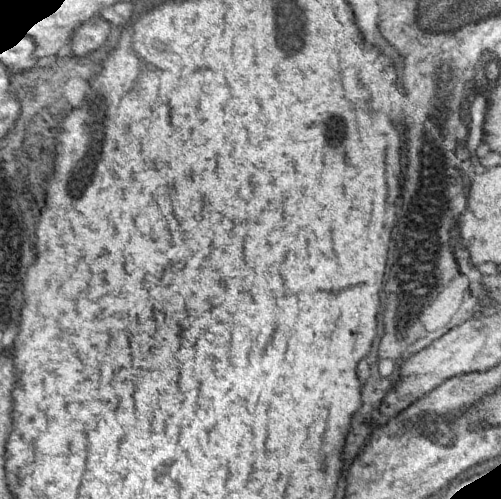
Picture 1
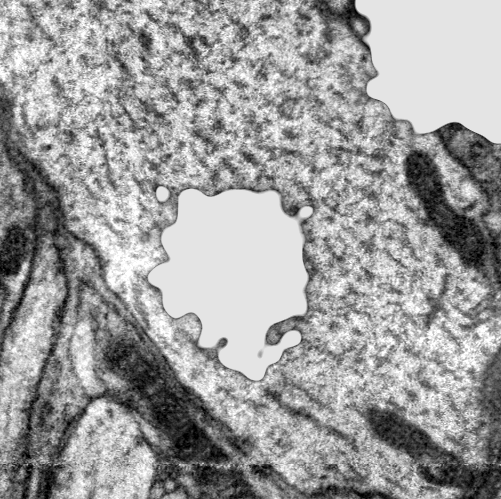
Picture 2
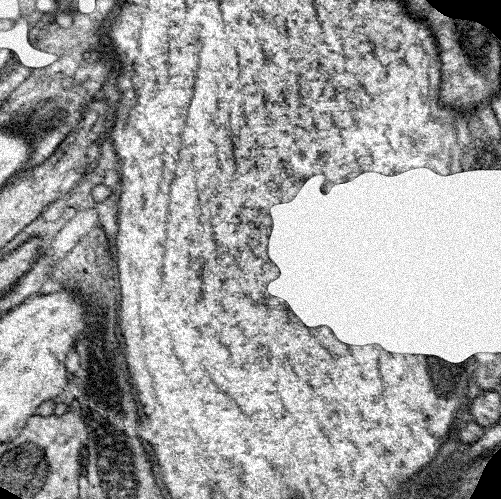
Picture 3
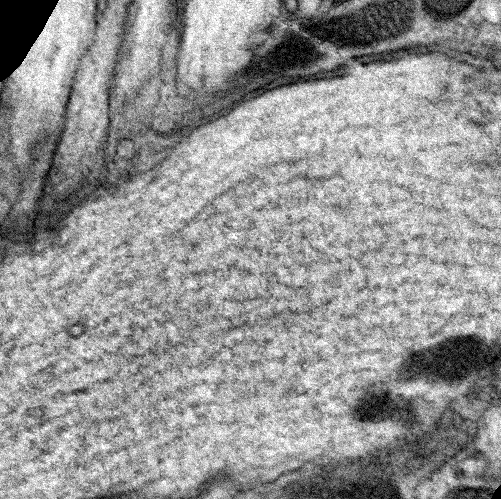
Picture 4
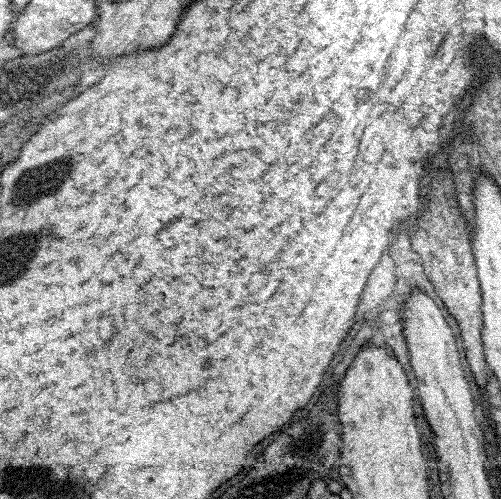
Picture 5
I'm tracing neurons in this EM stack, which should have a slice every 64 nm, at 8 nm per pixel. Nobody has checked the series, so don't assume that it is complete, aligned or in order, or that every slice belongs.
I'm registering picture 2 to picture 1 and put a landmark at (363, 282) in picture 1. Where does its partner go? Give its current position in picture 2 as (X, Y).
(152, 312)

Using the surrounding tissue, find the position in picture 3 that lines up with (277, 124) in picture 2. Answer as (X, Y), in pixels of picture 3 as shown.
(337, 155)

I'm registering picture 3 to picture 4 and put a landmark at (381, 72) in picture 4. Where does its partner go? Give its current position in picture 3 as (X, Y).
(164, 452)

